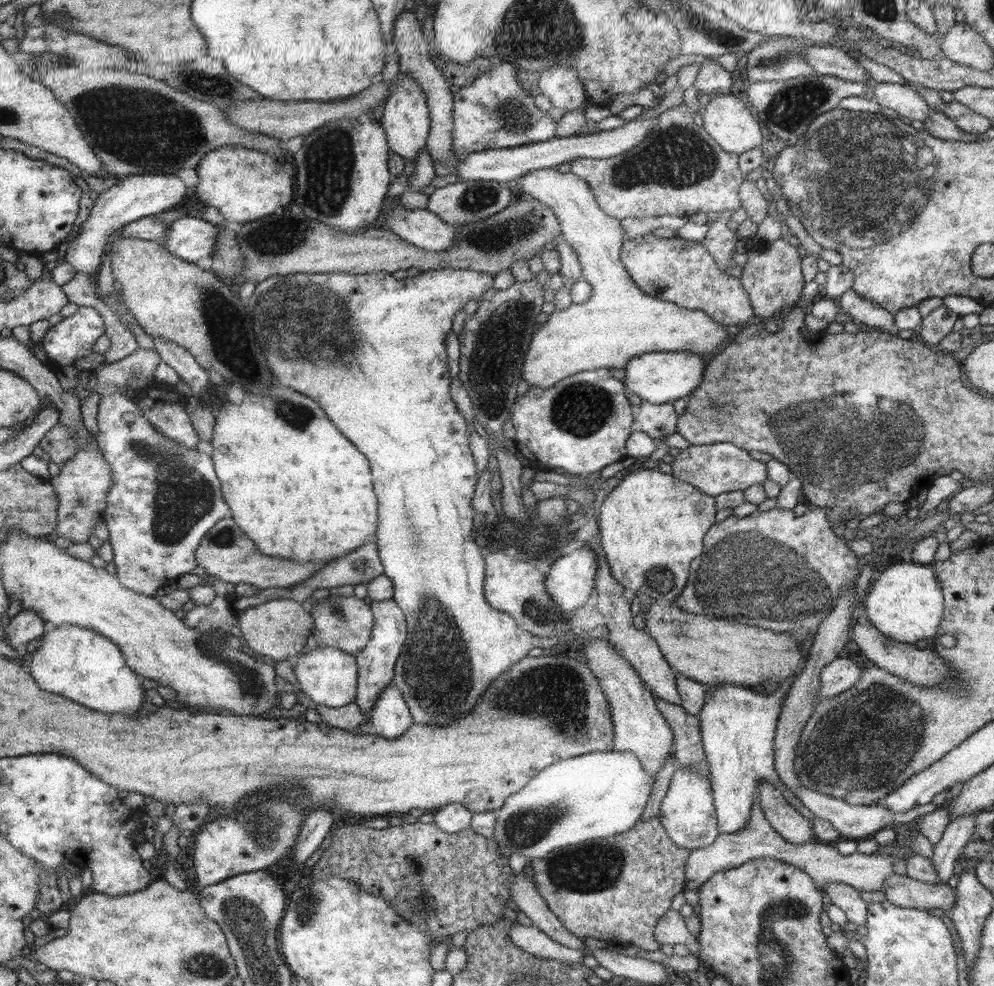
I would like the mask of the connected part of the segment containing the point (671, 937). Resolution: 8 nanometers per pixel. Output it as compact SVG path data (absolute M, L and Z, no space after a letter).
M670 908L662 914L658 924L654 928L654 938L659 945L683 944L689 950L689 955L698 954L698 940L687 932L684 918L679 915L677 910Z

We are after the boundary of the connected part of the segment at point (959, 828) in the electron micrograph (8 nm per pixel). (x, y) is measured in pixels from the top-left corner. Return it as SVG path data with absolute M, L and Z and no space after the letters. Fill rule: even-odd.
M973 813L950 820L940 841L933 844L933 855L930 859L938 876L938 882L935 883L946 883L951 876L953 866L959 862L960 852L973 832L977 815L978 813Z

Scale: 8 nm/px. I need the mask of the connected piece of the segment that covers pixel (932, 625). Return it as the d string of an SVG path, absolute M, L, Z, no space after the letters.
M913 562L897 563L885 569L877 580L871 582L862 600L864 614L871 626L888 639L909 645L931 641L931 636L936 636L935 630L941 625L945 613L942 587L937 586L933 572L925 568L925 565Z

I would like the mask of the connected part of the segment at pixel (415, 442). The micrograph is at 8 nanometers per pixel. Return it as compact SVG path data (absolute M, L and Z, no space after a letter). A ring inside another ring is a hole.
M441 268L425 271L413 278L406 277L395 280L385 272L355 274L326 273L291 275L272 275L266 280L258 282L254 291L247 300L247 308L250 310L251 322L254 322L255 334L259 338L259 346L263 346L263 354L267 354L267 364L271 374L283 384L293 390L299 390L299 394L307 394L313 402L319 402L327 414L331 414L331 422L367 454L367 460L371 462L371 474L375 474L375 494L379 494L379 518L378 528L375 531L375 545L378 557L383 569L383 575L390 579L394 587L392 599L402 611L406 620L406 641L403 642L401 653L394 666L392 683L399 688L409 707L413 718L413 724L426 724L427 726L446 726L455 722L457 718L465 716L473 710L473 706L479 702L481 692L490 686L502 673L506 673L516 662L527 657L532 648L545 649L552 647L553 642L563 642L563 639L539 639L531 632L522 630L518 624L510 618L510 615L502 611L494 610L494 607L486 601L485 597L485 570L481 550L473 542L473 516L476 512L471 504L473 488L475 488L475 461L469 448L470 432L466 420L457 412L457 405L451 400L449 385L451 376L447 370L446 350L443 344L446 332L451 328L455 313L460 311L468 300L475 300L493 286L493 278L489 274L479 271Z

